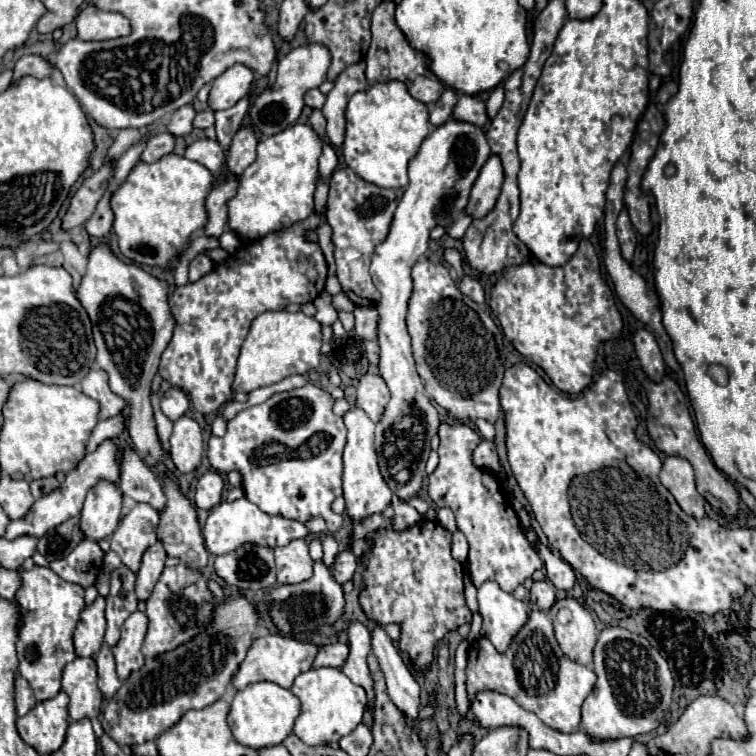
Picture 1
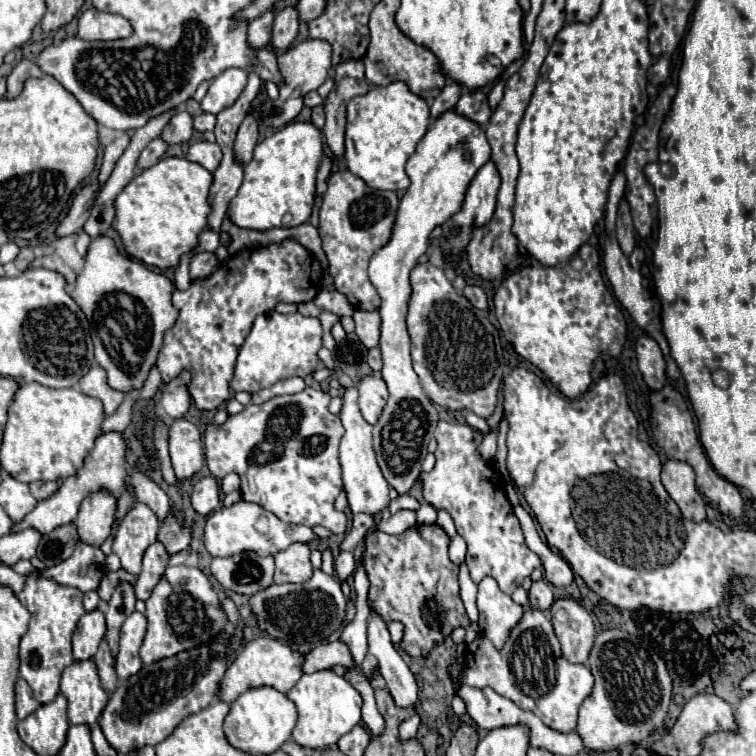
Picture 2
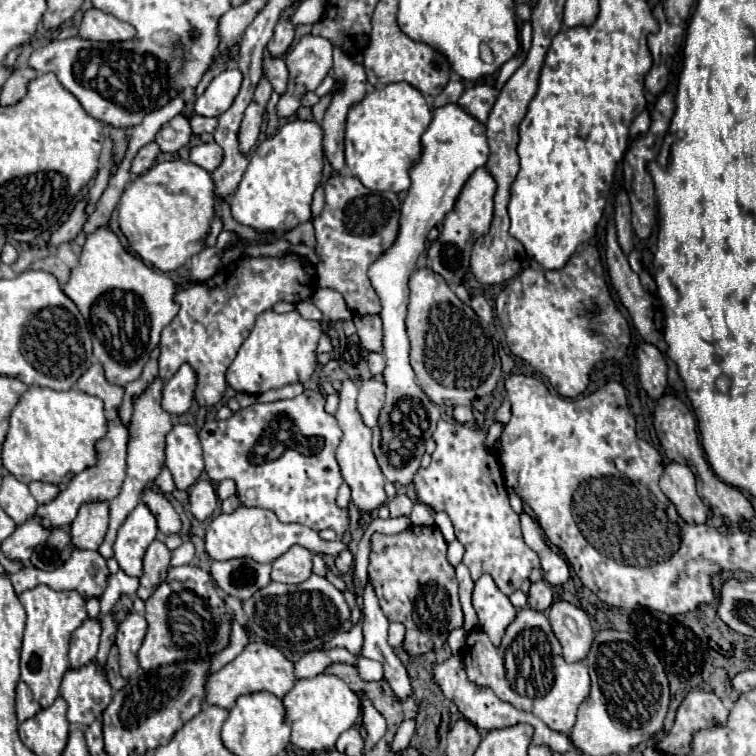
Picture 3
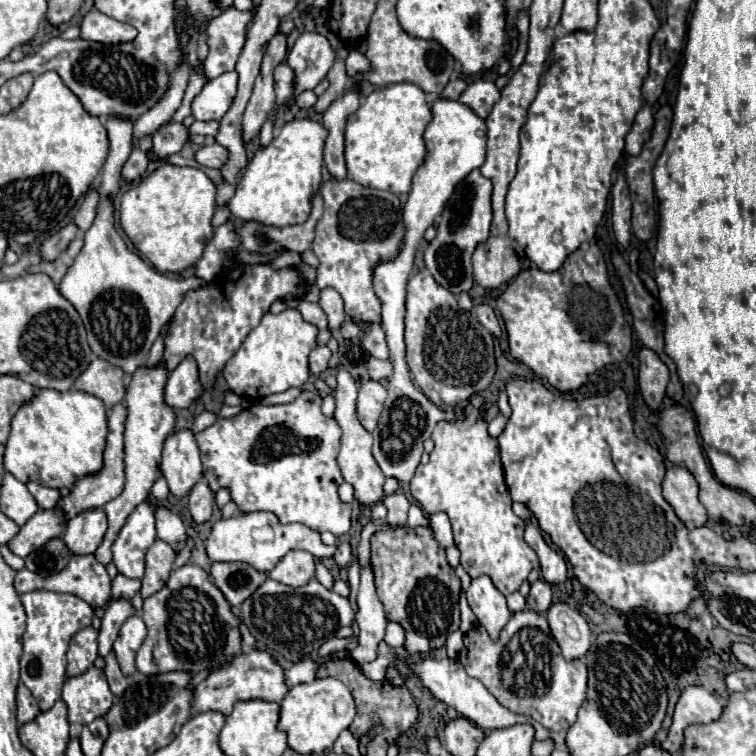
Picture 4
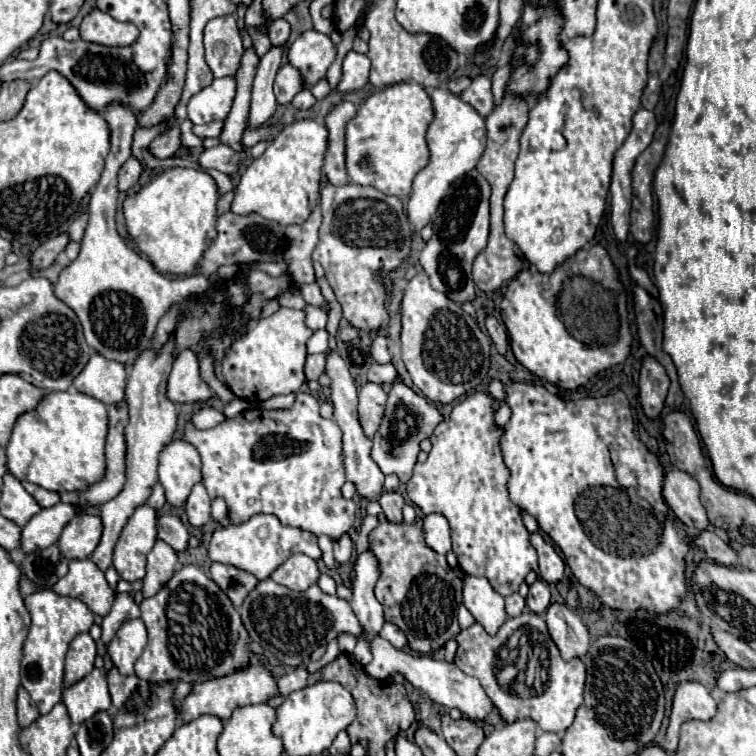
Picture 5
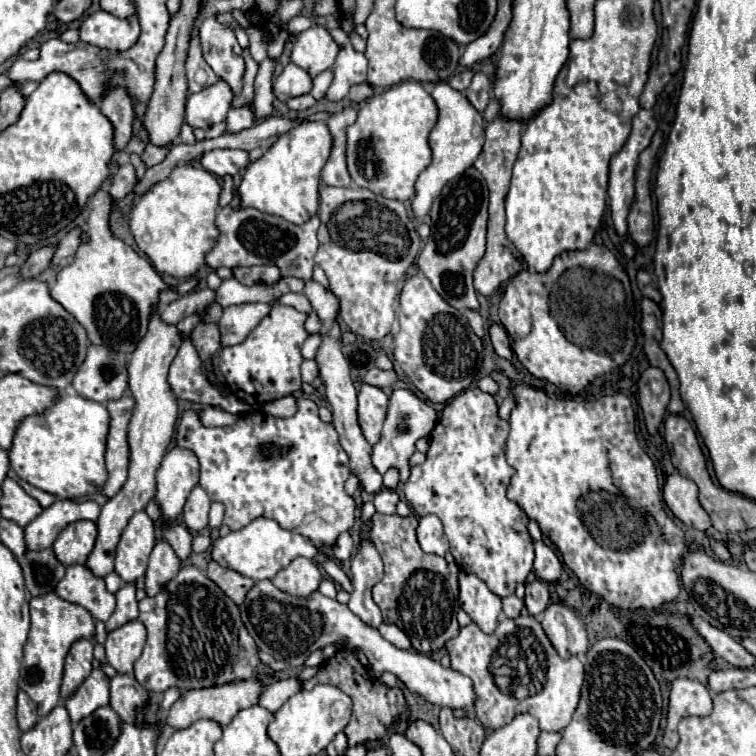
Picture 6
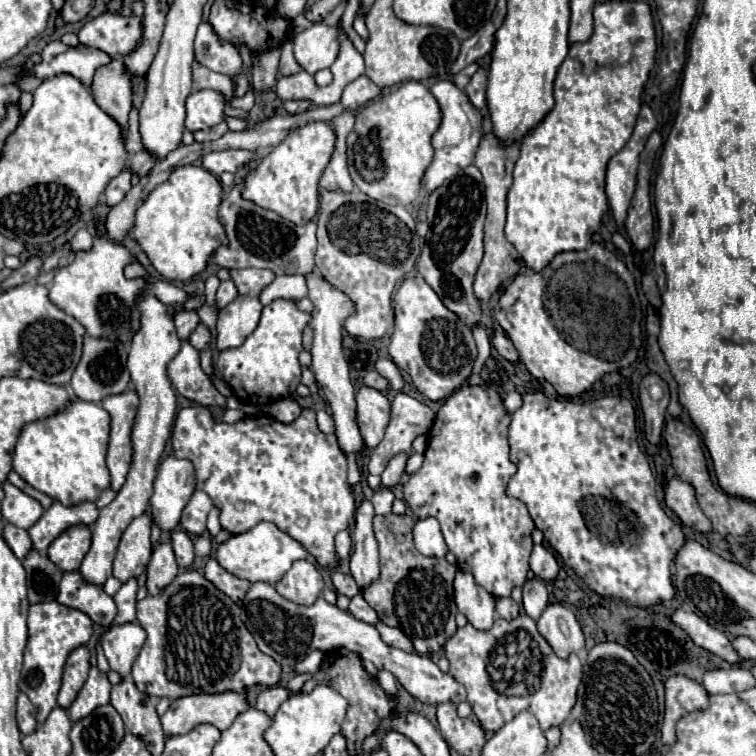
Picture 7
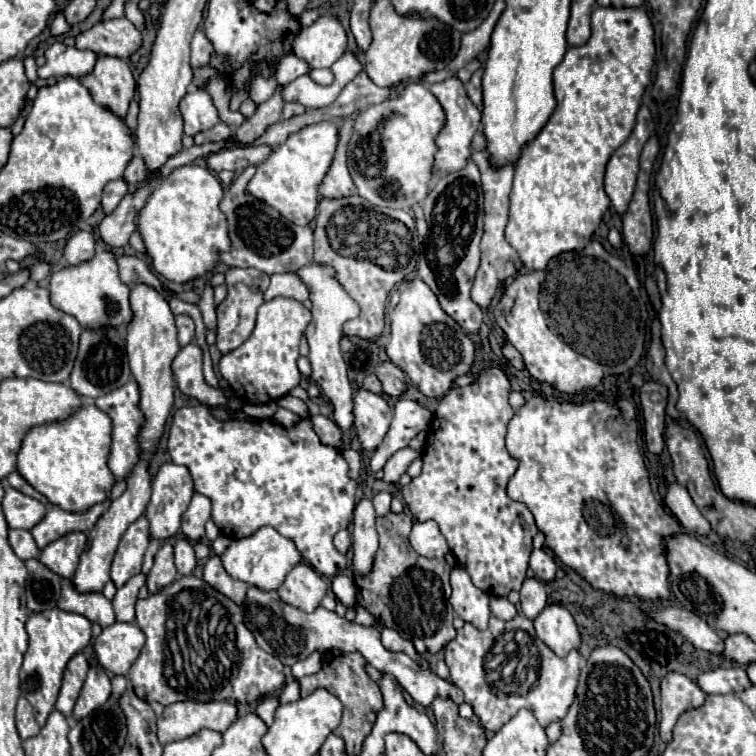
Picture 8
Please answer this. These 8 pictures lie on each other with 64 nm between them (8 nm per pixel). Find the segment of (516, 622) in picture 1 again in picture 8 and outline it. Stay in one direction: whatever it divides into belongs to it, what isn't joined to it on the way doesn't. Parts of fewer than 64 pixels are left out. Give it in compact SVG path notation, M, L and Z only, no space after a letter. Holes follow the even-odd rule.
M452 568L450 572L450 584L452 584L452 596L450 604L454 612L464 620L474 624L476 628L484 630L488 626L490 618L490 606L488 606L488 594L476 588L464 568Z

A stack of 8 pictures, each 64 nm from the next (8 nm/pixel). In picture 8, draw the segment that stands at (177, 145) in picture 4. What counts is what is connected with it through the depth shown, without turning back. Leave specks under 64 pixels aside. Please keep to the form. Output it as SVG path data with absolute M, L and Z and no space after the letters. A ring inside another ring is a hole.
M134 156L132 162L128 164L128 168L124 170L124 182L126 184L140 184L146 178L146 166L144 160L140 156Z

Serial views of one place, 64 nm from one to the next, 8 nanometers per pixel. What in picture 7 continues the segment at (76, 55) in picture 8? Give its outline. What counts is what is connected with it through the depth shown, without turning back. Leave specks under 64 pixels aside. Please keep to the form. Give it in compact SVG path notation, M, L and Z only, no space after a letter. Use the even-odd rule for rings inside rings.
M60 40L50 42L44 52L42 52L42 62L34 66L34 74L40 80L58 76L58 74L70 74L74 78L78 78L82 84L90 86L94 70L98 66L108 64L112 58L96 48L88 48L88 46L76 46L70 48L66 44L62 44Z

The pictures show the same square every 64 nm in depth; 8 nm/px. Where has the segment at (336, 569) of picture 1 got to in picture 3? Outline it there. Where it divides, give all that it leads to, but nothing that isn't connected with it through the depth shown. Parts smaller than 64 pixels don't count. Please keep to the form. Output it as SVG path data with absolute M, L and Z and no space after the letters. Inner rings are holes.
M342 550L342 552L336 556L336 568L338 568L338 572L344 574L344 572L352 570L352 562L354 562L354 558L352 558L350 550Z

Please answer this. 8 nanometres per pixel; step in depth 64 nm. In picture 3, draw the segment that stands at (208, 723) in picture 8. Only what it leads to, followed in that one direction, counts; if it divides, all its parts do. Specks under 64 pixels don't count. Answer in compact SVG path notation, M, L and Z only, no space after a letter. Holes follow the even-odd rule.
M250 642L230 664L208 676L204 702L210 706L220 706L224 710L230 710L238 696L254 692L270 692L278 698L284 698L284 694L294 686L294 682L296 682L294 664L286 660L286 656L278 648L268 646L264 642Z

